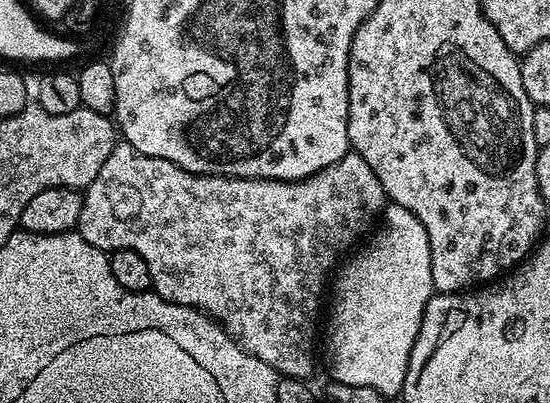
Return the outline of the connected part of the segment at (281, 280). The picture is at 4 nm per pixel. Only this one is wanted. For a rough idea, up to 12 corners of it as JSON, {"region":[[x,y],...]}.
{"region":[[118,142],[75,230],[308,381],[331,273],[386,203]]}

